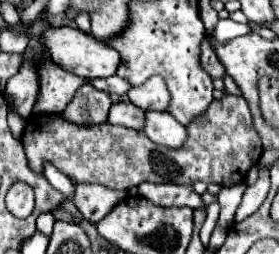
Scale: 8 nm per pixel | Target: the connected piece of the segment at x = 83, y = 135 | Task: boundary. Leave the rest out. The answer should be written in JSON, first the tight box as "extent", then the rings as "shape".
{"extent":[24,94,262,190],"shape":[[[228,94],[222,100],[214,100],[198,122],[190,122],[188,140],[182,150],[166,150],[166,146],[150,142],[144,132],[132,128],[112,124],[74,126],[58,114],[40,114],[28,120],[24,150],[36,172],[42,172],[42,164],[48,160],[75,184],[102,184],[106,188],[128,190],[142,182],[194,184],[202,180],[220,186],[240,184],[246,180],[248,170],[258,164],[262,142],[252,126],[248,102]]]}

